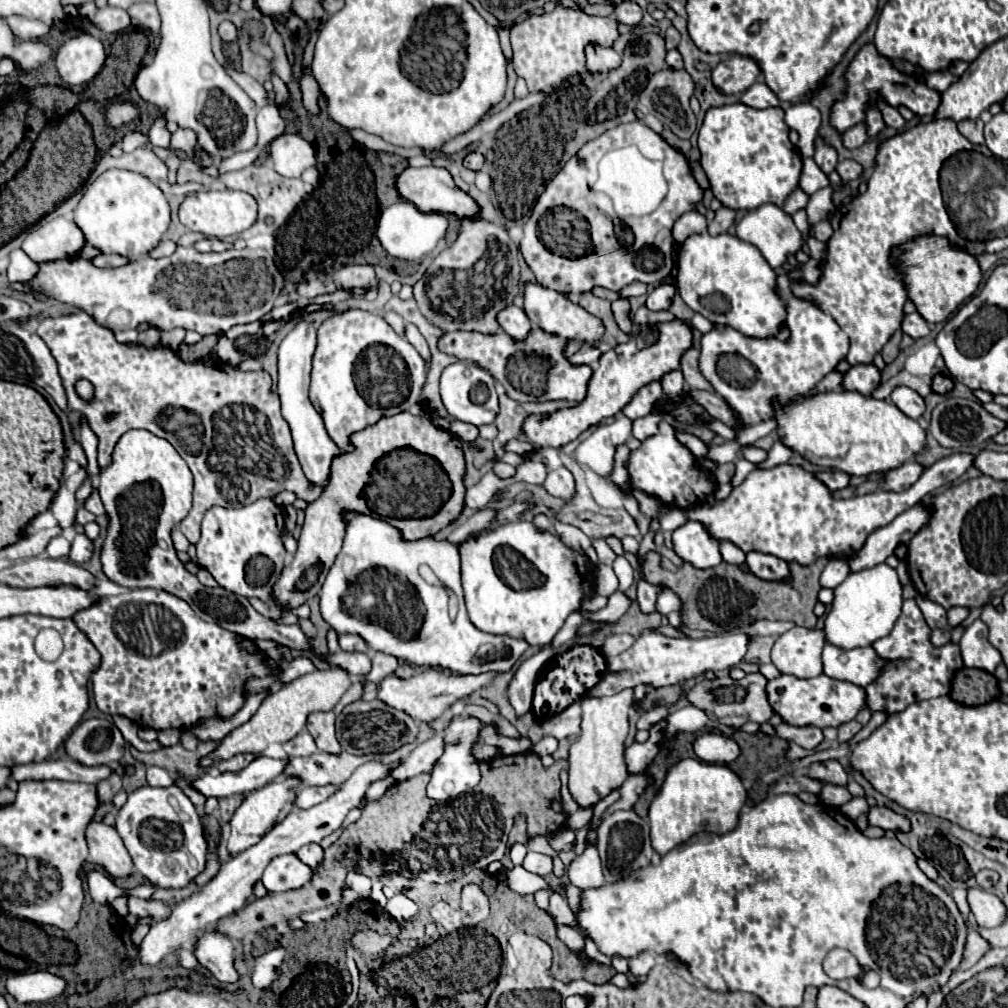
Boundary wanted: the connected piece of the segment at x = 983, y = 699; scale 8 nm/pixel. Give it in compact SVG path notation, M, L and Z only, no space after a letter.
M963 667L951 681L951 699L961 705L983 705L1001 695L997 679L981 669Z

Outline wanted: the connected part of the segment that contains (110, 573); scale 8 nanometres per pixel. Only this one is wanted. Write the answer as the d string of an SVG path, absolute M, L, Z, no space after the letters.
M143 429L127 431L113 451L113 463L101 469L99 495L109 513L109 531L101 555L105 575L123 587L151 587L169 591L185 599L203 621L217 623L227 631L239 633L253 641L271 639L293 651L315 653L311 641L299 625L279 625L259 615L245 597L223 587L209 589L185 571L171 543L171 527L177 525L191 509L193 477L187 463L165 439Z

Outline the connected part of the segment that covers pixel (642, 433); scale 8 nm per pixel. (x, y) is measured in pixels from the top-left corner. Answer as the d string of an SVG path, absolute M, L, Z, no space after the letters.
M661 411L661 413L657 413L657 415L647 415L647 417L637 419L637 421L633 423L633 437L639 439L639 441L643 441L647 435L657 434L659 432L659 419L665 417L665 415L669 415L669 413L667 413L667 411Z

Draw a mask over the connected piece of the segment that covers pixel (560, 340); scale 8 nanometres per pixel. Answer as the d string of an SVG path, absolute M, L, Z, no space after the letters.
M533 327L525 341L515 341L507 333L479 333L479 331L445 331L437 347L439 351L457 357L467 363L477 363L485 371L489 371L513 397L515 401L583 401L587 393L587 383L591 379L589 365L573 365L565 357L565 347L569 341L565 337L557 337L553 333L545 333L539 327Z

